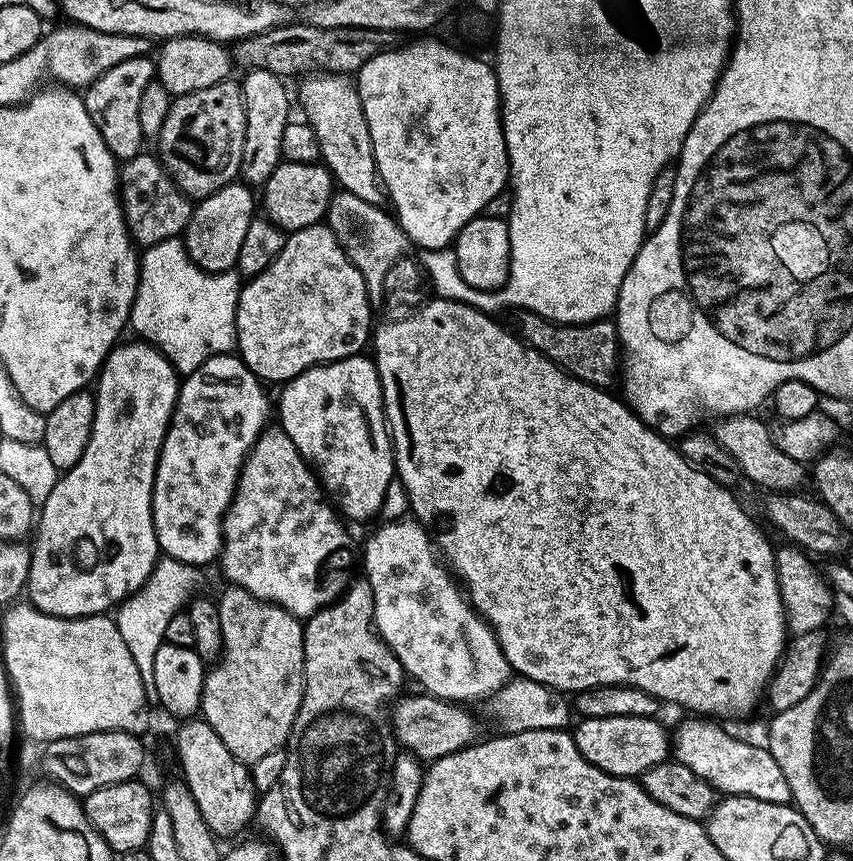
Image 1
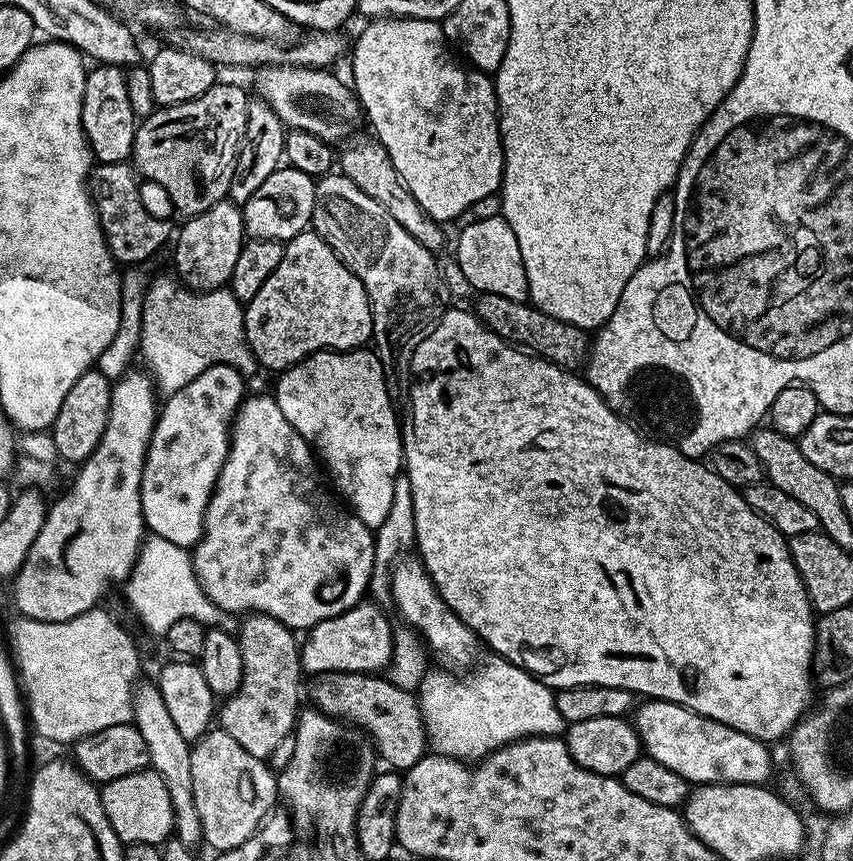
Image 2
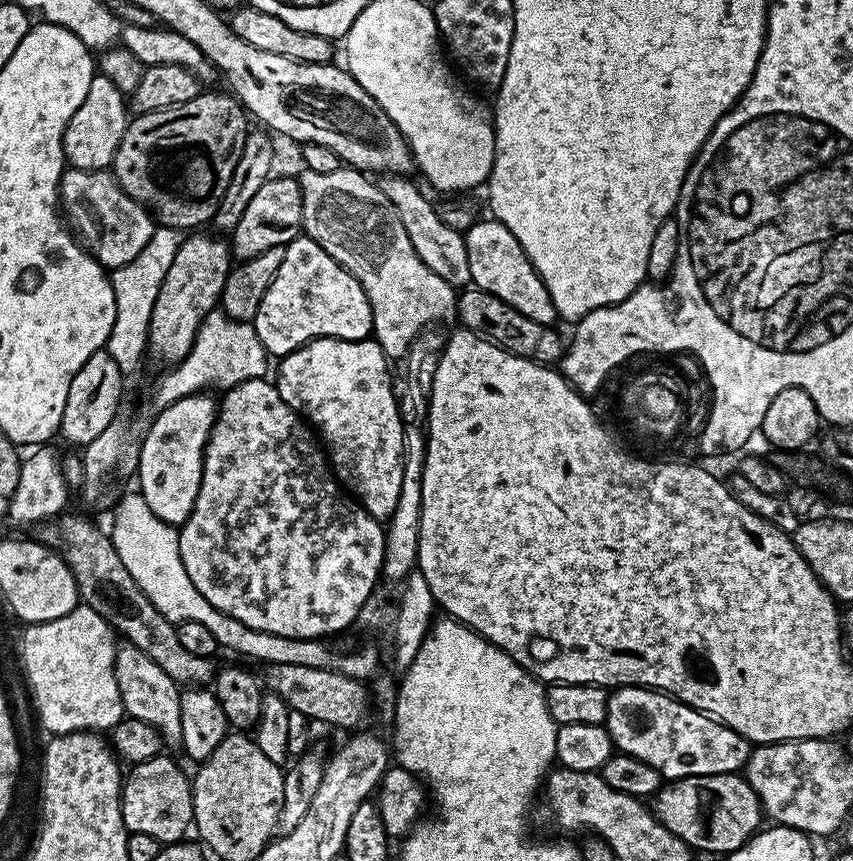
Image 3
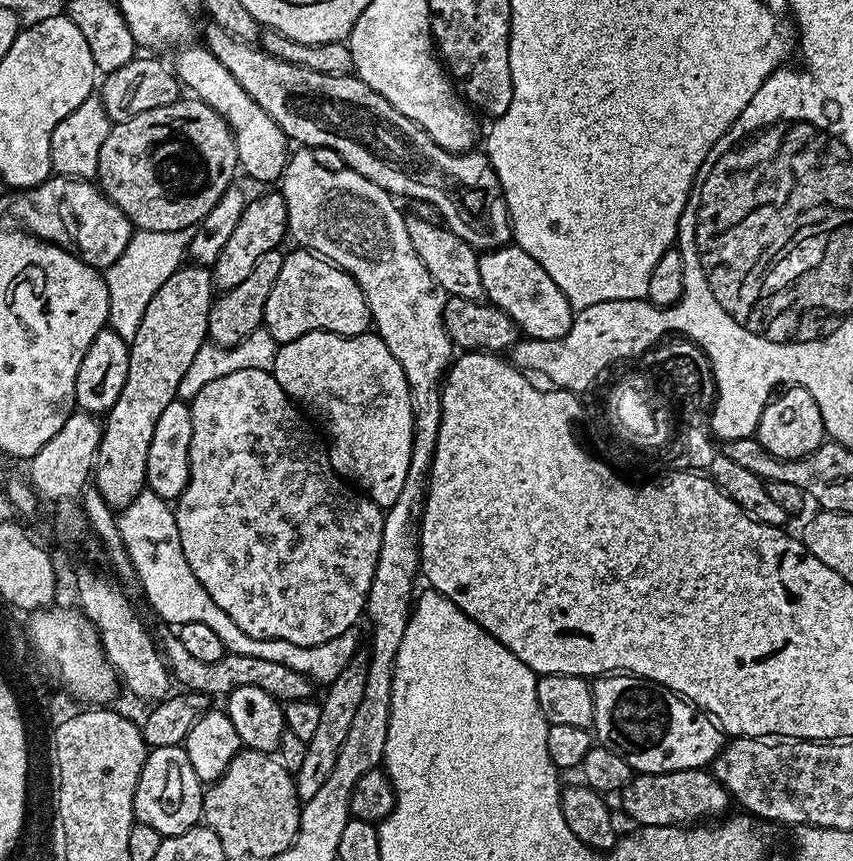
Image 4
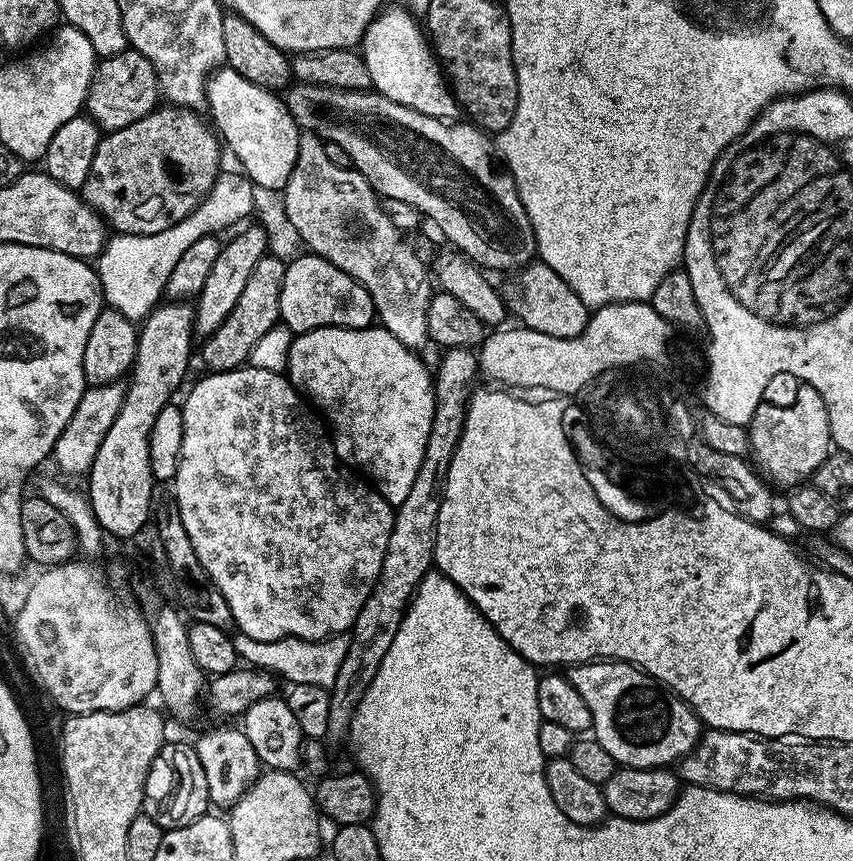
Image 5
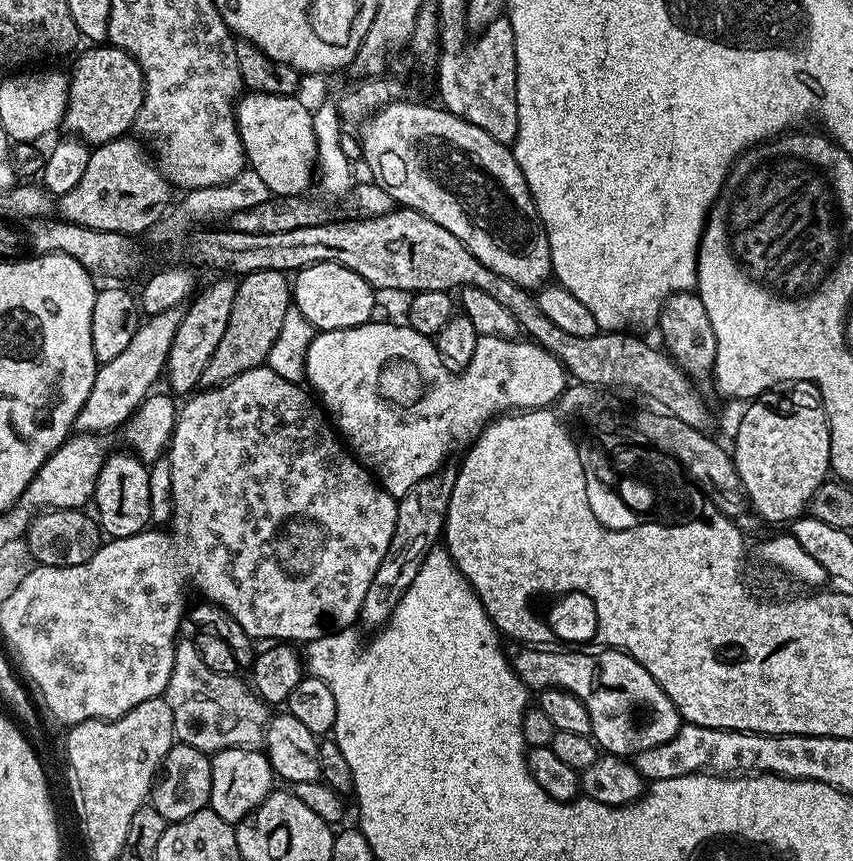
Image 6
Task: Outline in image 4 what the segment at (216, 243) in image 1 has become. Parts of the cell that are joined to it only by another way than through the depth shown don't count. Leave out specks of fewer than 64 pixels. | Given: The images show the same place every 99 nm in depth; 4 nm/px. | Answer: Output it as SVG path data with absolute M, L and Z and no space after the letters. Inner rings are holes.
M181 266L174 274L170 274L170 278L166 278L166 282L162 282L158 294L154 294L154 298L150 298L150 306L146 306L146 314L142 314L142 326L138 326L138 334L134 334L134 338L128 345L130 370L126 370L126 386L122 386L122 394L118 394L118 402L114 402L112 409L106 413L106 419L103 421L100 434L100 445L96 451L94 487L101 492L102 498L113 510L130 506L130 502L134 502L137 494L145 491L148 479L148 475L146 474L146 458L150 454L150 442L154 438L154 426L158 426L158 418L162 418L162 410L166 410L166 406L170 406L170 402L177 399L178 382L182 382L182 377L186 375L186 369L190 367L190 362L194 362L194 354L198 354L200 347L208 340L208 315L212 309L213 299L214 285L212 283L211 271L204 266Z

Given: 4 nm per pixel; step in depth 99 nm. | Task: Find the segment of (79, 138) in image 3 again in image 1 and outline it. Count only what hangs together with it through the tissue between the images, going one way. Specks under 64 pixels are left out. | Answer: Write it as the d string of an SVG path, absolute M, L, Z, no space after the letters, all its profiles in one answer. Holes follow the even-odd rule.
M145 54L126 58L126 62L118 62L106 70L106 74L99 76L95 82L83 89L84 105L94 122L98 126L98 134L102 134L102 142L113 154L117 161L123 162L139 156L146 141L142 134L142 126L138 126L138 106L142 103L142 93L146 86L156 80L156 61L151 55Z

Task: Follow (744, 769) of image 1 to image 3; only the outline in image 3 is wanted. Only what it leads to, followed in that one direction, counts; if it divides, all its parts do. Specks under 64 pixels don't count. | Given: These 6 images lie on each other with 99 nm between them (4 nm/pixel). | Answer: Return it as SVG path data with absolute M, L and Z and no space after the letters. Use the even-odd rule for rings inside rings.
M625 684L609 695L603 722L613 745L623 755L633 756L646 766L654 766L665 781L687 776L739 773L748 763L753 745L730 726L655 688Z

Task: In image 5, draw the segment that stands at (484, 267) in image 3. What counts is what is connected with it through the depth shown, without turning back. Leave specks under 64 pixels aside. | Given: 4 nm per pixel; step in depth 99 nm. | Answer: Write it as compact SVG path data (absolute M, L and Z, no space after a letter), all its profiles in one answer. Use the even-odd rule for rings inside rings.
M533 262L505 276L508 277L504 285L501 283L498 288L500 298L505 309L511 315L513 312L523 327L538 330L538 334L550 334L550 338L574 338L586 330L589 308L574 290L570 290L570 286L566 286L566 282L562 282L562 278L558 278L558 274L554 274L554 270L550 270L550 266Z

